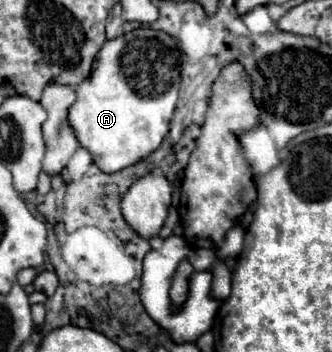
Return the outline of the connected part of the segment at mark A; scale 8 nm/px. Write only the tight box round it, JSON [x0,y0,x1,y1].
[69,28,181,172]

